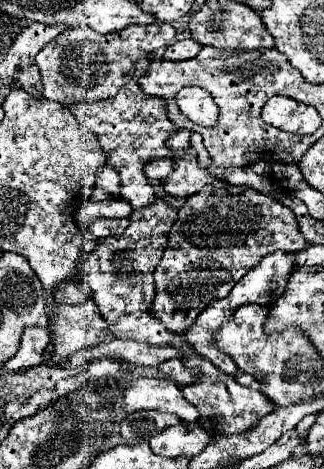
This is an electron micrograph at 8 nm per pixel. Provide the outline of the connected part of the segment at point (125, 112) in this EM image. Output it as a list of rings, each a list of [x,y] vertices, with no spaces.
[[[141,59],[141,63],[137,63],[135,77],[125,87],[121,87],[121,91],[117,91],[113,99],[105,99],[105,103],[79,103],[69,107],[69,111],[79,119],[79,123],[89,127],[99,137],[99,143],[107,153],[109,167],[113,167],[121,177],[121,197],[133,209],[147,207],[155,201],[153,187],[147,181],[143,167],[153,157],[171,157],[171,151],[165,147],[165,141],[169,135],[173,135],[173,131],[177,131],[175,123],[167,119],[165,101],[141,95],[137,79],[145,75],[145,67],[149,67],[149,61]]]

